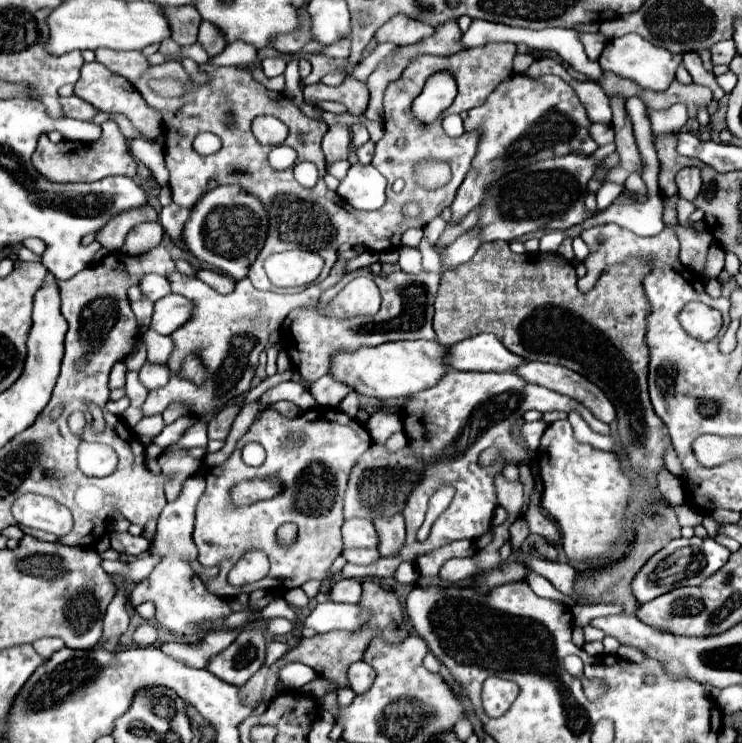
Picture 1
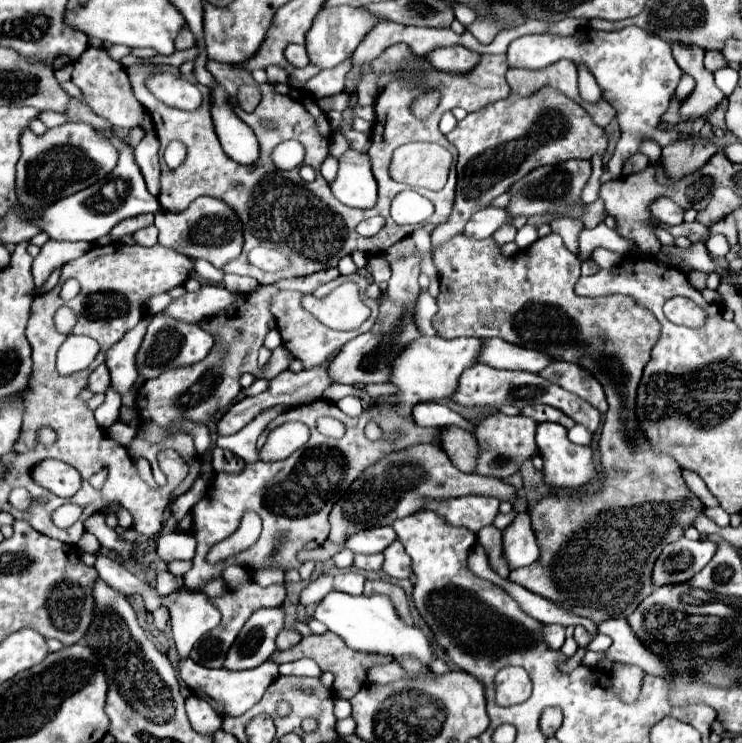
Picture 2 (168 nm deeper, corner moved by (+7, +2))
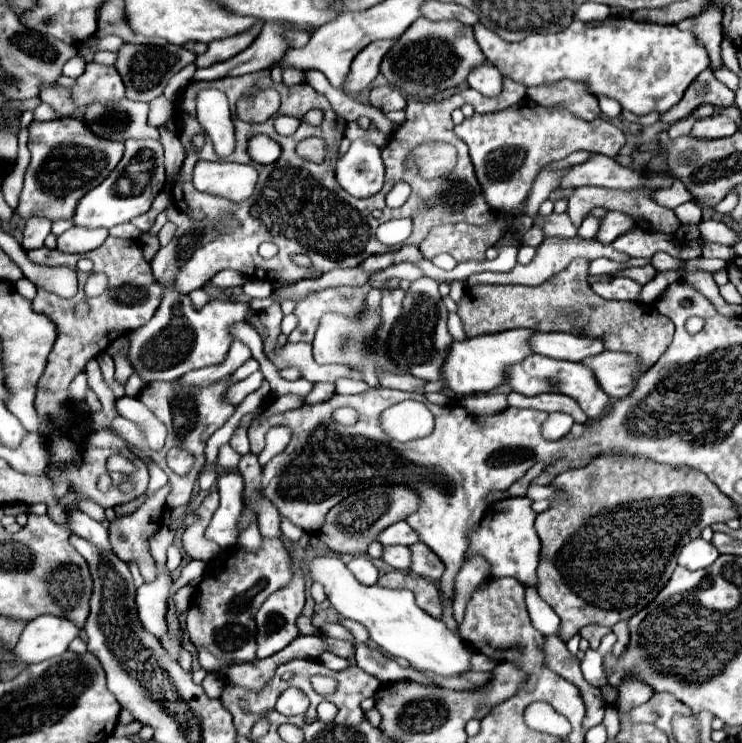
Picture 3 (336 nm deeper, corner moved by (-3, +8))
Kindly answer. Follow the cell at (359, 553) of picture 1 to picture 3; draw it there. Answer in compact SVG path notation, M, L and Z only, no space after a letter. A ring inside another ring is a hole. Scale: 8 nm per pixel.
M385 545L383 561L395 569L409 571L411 569L411 545Z

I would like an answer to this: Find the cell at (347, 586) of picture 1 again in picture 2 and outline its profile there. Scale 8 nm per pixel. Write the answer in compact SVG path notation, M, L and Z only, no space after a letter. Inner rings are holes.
M341 571L335 575L335 589L349 593L349 595L361 595L363 583L365 583L365 579L357 571Z

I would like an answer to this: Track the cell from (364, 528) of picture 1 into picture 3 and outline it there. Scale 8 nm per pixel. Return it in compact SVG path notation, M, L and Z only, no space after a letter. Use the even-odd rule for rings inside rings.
M405 521L393 523L379 535L379 543L383 543L383 545L413 545L417 541L419 541L419 537Z

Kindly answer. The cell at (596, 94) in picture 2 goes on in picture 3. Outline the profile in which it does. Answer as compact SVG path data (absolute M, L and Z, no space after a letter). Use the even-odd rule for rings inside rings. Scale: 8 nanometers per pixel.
M599 97L599 107L601 107L601 113L603 113L607 119L615 119L615 117L621 115L621 107L619 107L619 103L615 103L613 99Z

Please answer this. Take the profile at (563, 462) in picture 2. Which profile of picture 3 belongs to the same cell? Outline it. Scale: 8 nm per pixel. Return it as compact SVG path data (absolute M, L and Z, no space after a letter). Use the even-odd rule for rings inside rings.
M549 413L543 421L543 435L565 435L573 425L573 419L567 413Z

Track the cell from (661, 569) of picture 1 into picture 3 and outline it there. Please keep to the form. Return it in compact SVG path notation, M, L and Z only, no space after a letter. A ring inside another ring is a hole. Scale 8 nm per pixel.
M695 539L687 543L679 553L679 565L687 569L705 569L719 557L719 551L713 547L713 543L705 539Z

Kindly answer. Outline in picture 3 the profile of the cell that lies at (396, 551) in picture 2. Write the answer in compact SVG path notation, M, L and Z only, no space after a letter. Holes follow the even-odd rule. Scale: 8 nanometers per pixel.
M415 543L411 545L413 551L413 567L411 571L423 579L431 579L431 581L439 581L443 571L445 571L445 563L425 545L425 543Z

